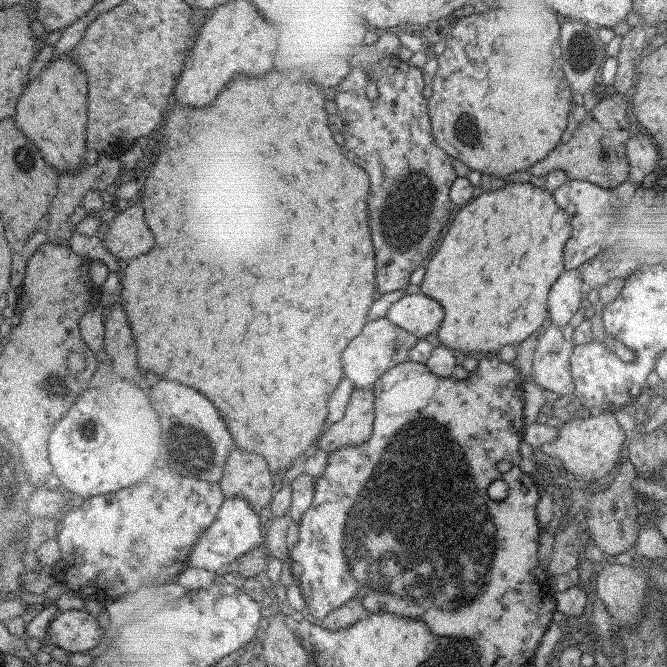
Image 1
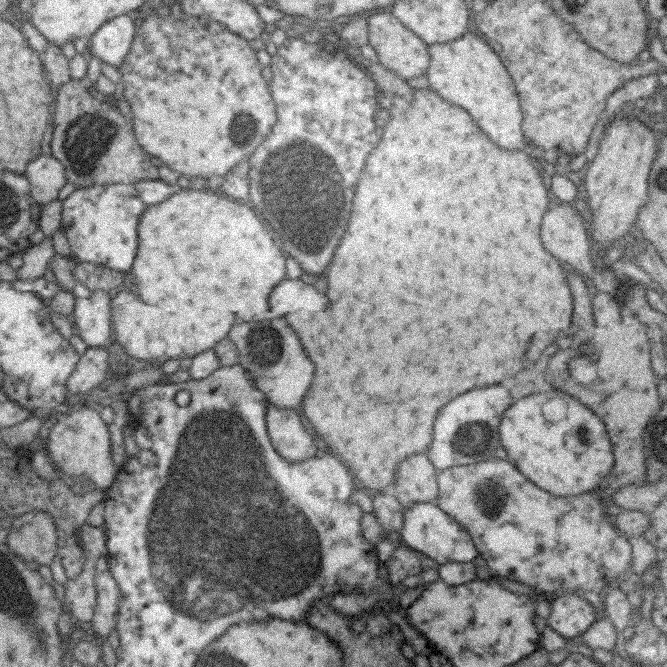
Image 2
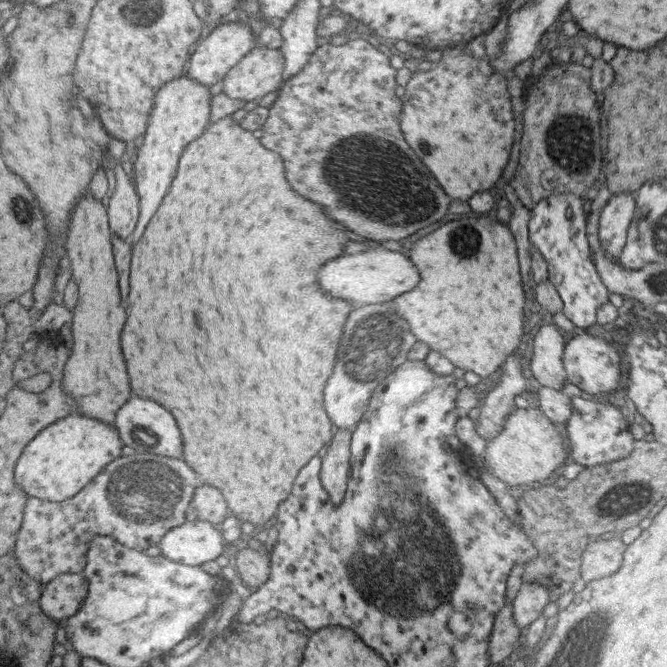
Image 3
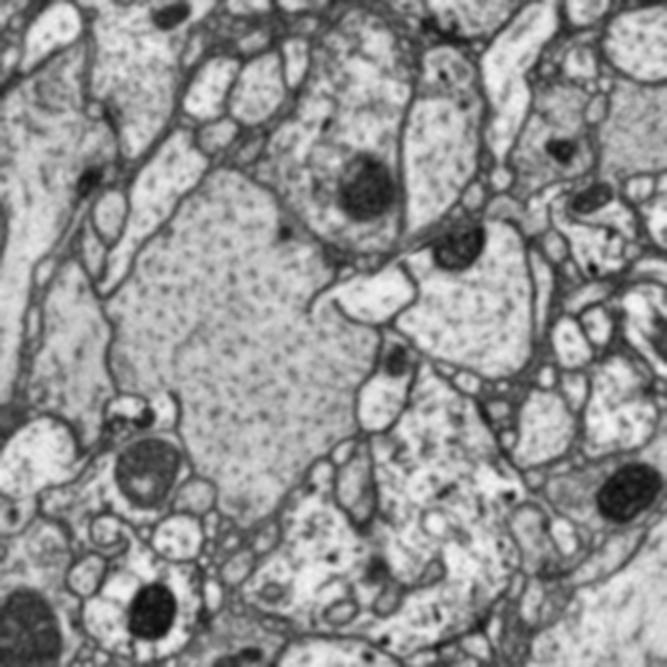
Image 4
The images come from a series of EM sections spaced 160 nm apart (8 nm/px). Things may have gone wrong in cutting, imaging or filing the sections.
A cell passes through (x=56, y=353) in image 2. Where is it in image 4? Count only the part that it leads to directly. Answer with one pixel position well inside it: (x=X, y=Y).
(x=595, y=323)

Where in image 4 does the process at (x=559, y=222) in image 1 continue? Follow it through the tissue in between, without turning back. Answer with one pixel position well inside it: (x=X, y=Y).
(x=473, y=306)

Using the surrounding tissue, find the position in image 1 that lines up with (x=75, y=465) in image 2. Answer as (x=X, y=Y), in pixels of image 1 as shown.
(x=570, y=466)

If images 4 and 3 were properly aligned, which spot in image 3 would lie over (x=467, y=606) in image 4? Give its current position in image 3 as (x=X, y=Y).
(x=439, y=634)

